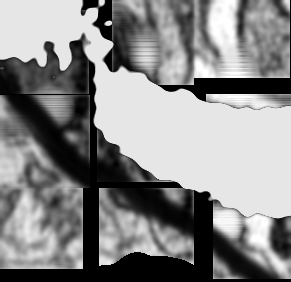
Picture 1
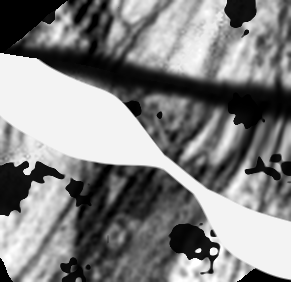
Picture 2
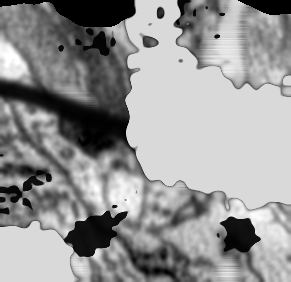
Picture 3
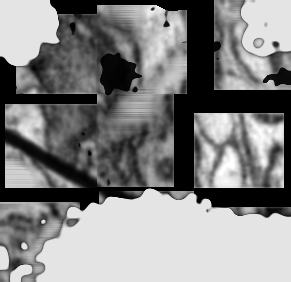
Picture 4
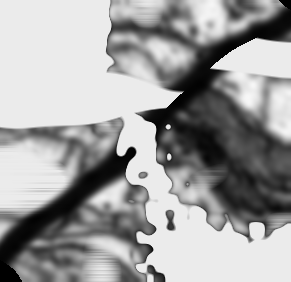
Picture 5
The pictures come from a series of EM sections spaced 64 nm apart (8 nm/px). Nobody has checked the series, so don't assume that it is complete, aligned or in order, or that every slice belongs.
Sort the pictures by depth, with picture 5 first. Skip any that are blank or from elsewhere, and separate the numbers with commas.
5, 3, 1, 4, 2

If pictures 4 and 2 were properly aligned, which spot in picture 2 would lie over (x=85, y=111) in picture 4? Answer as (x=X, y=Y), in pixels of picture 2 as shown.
(x=149, y=203)

